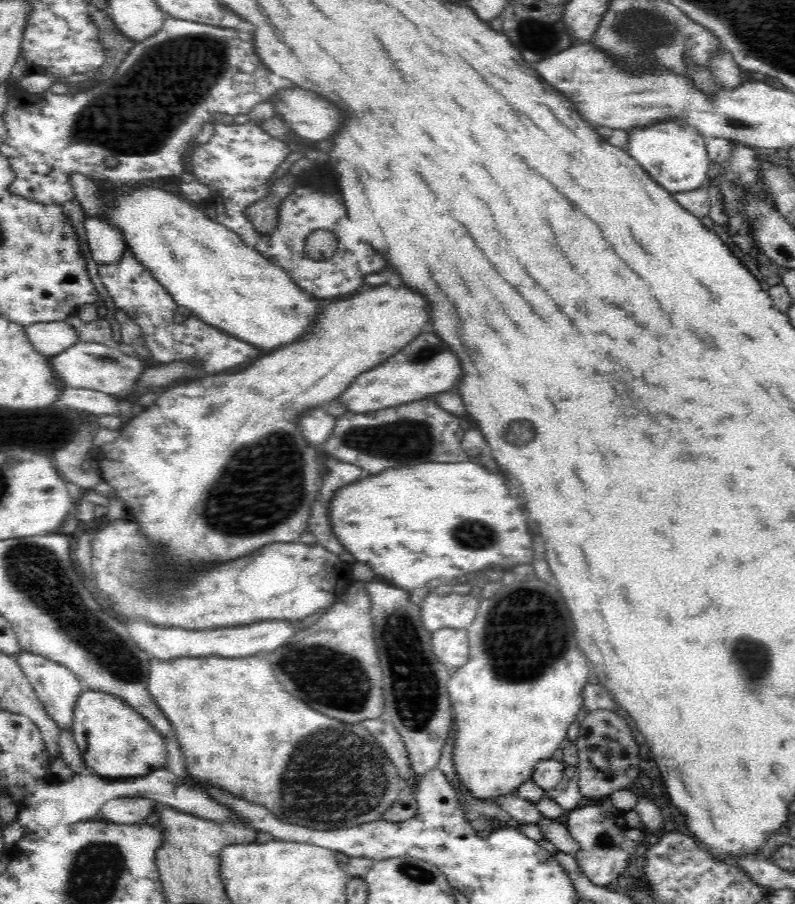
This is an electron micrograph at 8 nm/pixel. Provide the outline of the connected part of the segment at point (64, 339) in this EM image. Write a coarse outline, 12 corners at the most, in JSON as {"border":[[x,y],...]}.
{"border":[[67,321],[25,327],[30,343],[50,359],[80,340]]}

